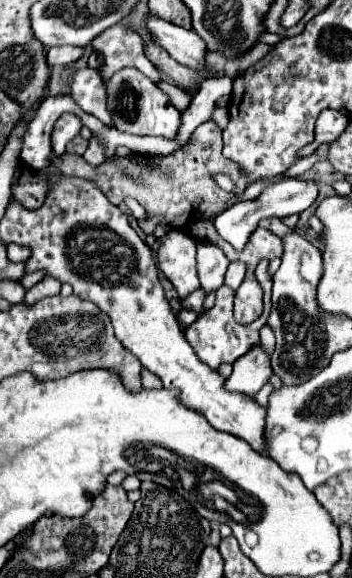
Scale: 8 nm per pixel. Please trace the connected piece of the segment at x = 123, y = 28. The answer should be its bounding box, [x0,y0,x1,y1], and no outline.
[92,22,162,84]

